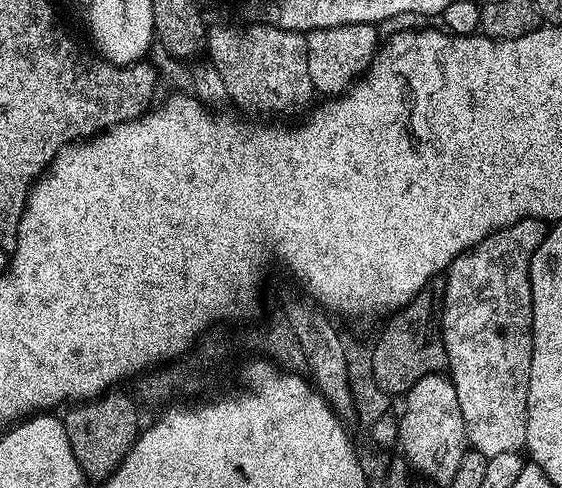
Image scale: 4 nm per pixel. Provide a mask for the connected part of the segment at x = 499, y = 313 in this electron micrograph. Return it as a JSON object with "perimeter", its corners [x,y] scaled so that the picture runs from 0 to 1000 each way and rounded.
{"perimeter":[[[940,445],[881,473],[842,504],[826,527],[811,527],[790,561],[792,617],[781,625],[785,693],[792,705],[795,764],[817,809],[829,906],[847,926],[874,939],[895,926],[925,930],[938,900],[938,801],[948,725],[948,598],[941,578],[945,531],[966,498],[972,455]]]}

